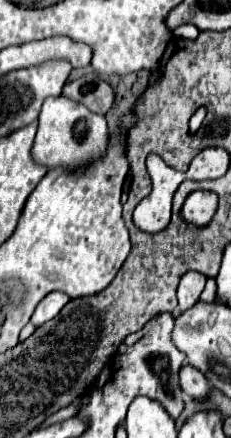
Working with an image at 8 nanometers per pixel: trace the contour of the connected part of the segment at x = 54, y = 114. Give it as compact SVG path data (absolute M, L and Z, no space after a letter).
M62 95L50 97L44 101L38 117L38 131L32 145L32 159L48 169L62 167L64 171L76 171L102 159L102 155L108 149L108 141L110 131L104 115L88 111L82 103L76 103L68 97Z

